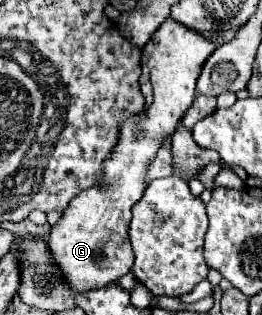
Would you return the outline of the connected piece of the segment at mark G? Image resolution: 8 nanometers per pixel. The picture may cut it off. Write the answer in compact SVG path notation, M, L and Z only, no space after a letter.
M168 18L142 48L142 56L150 68L154 102L142 114L120 124L118 142L112 148L112 154L102 162L102 184L82 190L78 198L72 198L72 204L68 204L48 236L50 254L62 268L66 282L72 284L72 290L82 292L102 288L130 272L134 252L128 242L128 226L132 220L132 206L142 198L148 186L148 164L156 158L162 142L176 132L184 112L192 106L196 98L196 80L204 62L216 48L216 42L210 42L200 32L190 30L172 18Z

